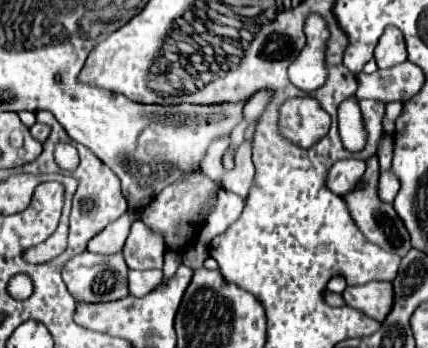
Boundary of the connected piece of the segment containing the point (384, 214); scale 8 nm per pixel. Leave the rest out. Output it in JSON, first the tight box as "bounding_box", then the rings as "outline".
{"bounding_box":[345,157,411,257],"outline":[[[371,157],[371,165],[369,165],[369,173],[365,175],[365,179],[357,185],[357,189],[353,193],[349,193],[349,197],[345,197],[347,205],[349,205],[349,211],[351,211],[351,217],[355,219],[357,227],[361,229],[361,233],[367,237],[367,241],[379,245],[381,249],[393,253],[393,255],[399,255],[399,257],[405,257],[411,249],[411,243],[409,243],[409,233],[403,225],[403,221],[399,219],[399,215],[395,213],[393,205],[387,205],[379,199],[377,195],[377,181],[379,181],[379,163],[377,163],[377,157]]]}

